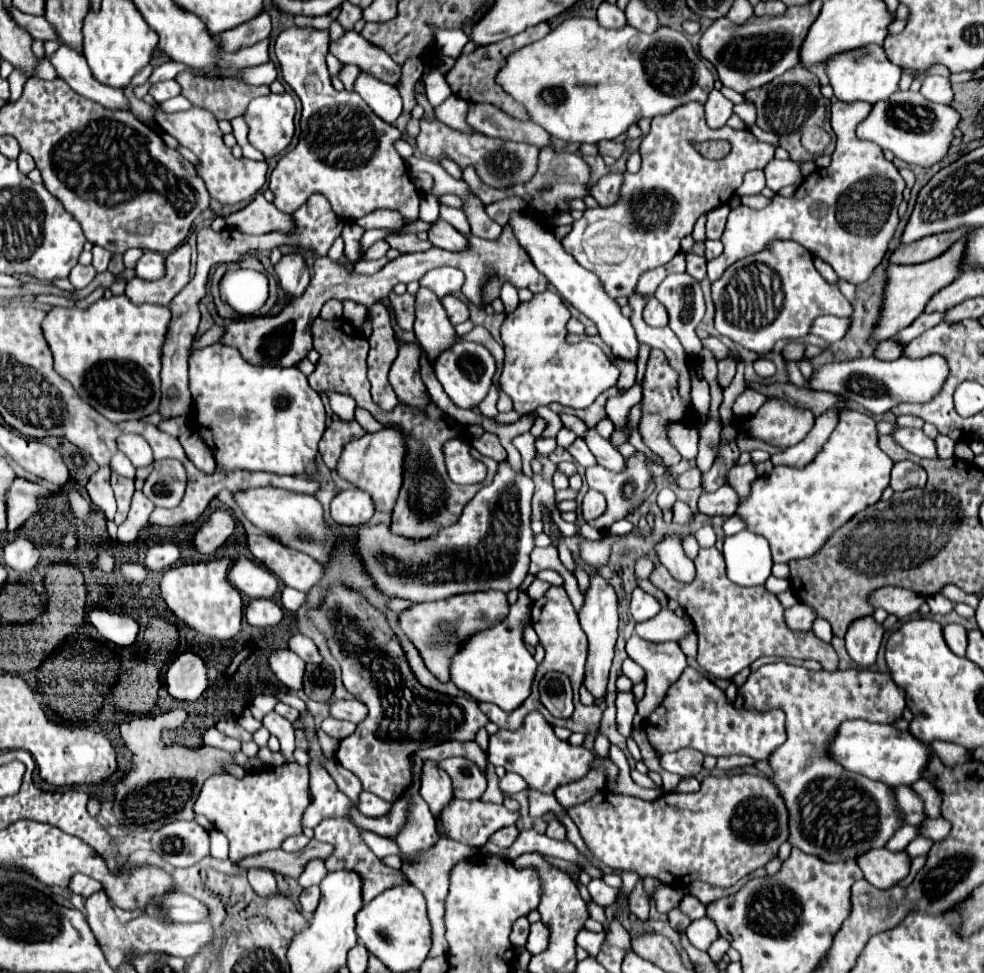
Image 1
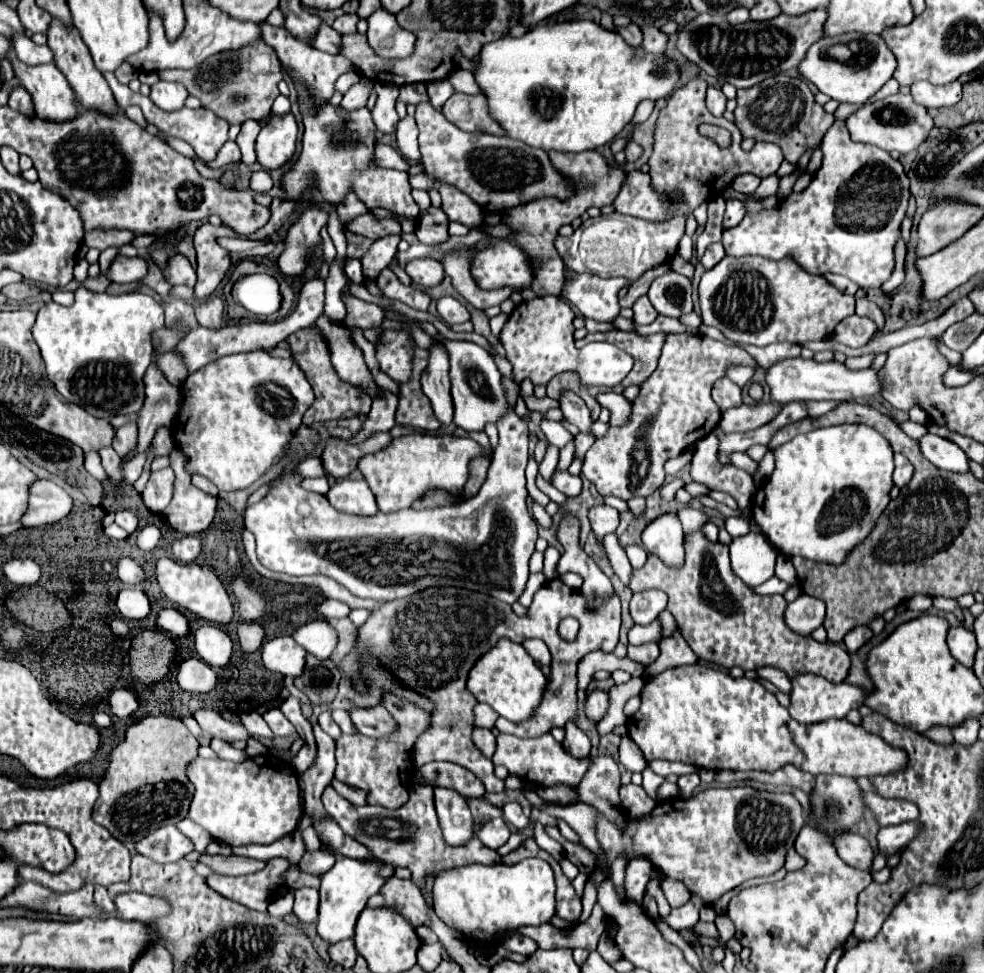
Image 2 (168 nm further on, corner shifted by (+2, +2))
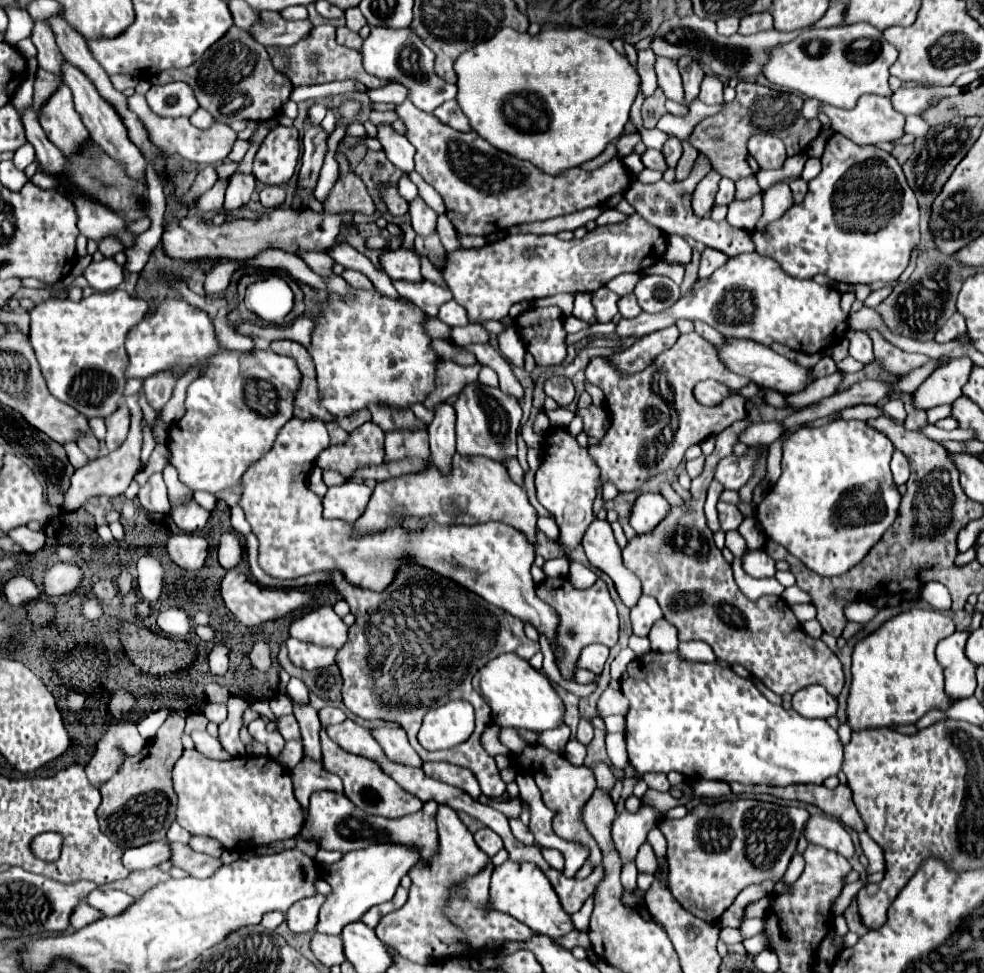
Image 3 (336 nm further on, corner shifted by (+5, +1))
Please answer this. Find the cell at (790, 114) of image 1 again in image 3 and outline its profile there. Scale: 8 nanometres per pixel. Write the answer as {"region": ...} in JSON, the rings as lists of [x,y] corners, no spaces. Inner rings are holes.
{"region":[[[740,81],[736,87],[736,99],[732,103],[726,103],[720,113],[704,119],[690,135],[690,143],[700,153],[706,153],[706,157],[710,157],[712,167],[722,177],[728,177],[732,181],[750,177],[752,169],[746,161],[746,157],[748,157],[746,143],[754,133],[764,131],[764,133],[778,135],[782,141],[786,141],[790,157],[804,153],[808,149],[810,141],[818,137],[820,121],[818,119],[806,121],[800,113],[802,103],[804,103],[804,99],[796,93],[778,93],[774,89],[768,89],[768,87],[762,87],[756,83]]]}

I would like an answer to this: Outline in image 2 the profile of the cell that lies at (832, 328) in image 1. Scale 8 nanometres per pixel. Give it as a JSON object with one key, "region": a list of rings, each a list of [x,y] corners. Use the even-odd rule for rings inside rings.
{"region":[[[857,314],[841,320],[835,330],[833,330],[833,338],[845,346],[851,346],[851,348],[859,348],[859,346],[865,346],[871,338],[873,338],[873,332],[877,332],[877,326],[873,320],[869,318],[861,318]]]}

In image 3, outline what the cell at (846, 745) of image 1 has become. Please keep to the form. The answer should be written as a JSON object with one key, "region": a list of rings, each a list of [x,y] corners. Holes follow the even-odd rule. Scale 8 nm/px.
{"region":[[[650,651],[636,657],[620,679],[620,691],[630,701],[626,715],[628,759],[638,775],[678,771],[688,779],[718,779],[744,785],[792,785],[822,783],[842,765],[838,733],[824,719],[806,719],[794,709],[772,705],[750,679],[738,677],[728,665],[696,663],[674,653]]]}

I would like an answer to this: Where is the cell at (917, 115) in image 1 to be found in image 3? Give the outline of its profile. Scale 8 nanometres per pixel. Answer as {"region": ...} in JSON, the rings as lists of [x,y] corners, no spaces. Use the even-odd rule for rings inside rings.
{"region":[[[860,97],[854,109],[838,109],[832,105],[822,105],[820,113],[824,113],[830,119],[830,127],[836,133],[842,133],[856,145],[876,145],[880,141],[894,141],[904,135],[904,117],[900,113],[894,113],[894,107],[890,105],[890,97]]]}

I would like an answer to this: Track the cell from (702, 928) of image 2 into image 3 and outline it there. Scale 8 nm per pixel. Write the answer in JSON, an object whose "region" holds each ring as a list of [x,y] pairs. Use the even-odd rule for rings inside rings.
{"region":[[[724,927],[719,933],[719,939],[727,945],[741,943],[743,937],[741,936],[739,928]]]}

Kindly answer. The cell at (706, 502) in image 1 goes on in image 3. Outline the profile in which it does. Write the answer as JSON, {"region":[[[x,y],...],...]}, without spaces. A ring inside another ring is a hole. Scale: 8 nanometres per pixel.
{"region":[[[720,501],[718,503],[718,515],[720,515],[720,523],[722,523],[722,531],[732,531],[732,529],[738,529],[744,515],[738,511],[736,505],[732,503],[724,503]]]}

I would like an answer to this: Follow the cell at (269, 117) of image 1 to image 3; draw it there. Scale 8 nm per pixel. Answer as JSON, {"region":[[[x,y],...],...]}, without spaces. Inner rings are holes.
{"region":[[[276,127],[264,137],[254,157],[256,179],[264,185],[284,185],[294,175],[298,155],[298,131],[294,127]]]}

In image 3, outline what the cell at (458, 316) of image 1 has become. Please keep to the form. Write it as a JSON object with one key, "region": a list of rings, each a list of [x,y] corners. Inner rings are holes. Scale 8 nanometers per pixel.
{"region":[[[448,301],[446,305],[442,305],[438,319],[444,321],[450,327],[458,327],[458,325],[468,325],[468,317],[466,317],[466,309],[462,309],[456,301]]]}

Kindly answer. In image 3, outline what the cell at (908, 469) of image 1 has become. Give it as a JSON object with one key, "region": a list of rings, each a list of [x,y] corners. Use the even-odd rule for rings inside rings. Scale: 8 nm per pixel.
{"region":[[[896,451],[892,457],[892,475],[894,475],[894,483],[902,485],[908,481],[910,477],[910,467],[908,467],[908,459],[904,457],[902,451]]]}

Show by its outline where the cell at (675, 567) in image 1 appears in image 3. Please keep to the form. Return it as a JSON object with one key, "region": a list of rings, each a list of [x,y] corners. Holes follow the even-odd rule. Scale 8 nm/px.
{"region":[[[642,493],[636,497],[632,511],[628,515],[628,523],[636,533],[646,533],[666,517],[670,505],[660,493]]]}

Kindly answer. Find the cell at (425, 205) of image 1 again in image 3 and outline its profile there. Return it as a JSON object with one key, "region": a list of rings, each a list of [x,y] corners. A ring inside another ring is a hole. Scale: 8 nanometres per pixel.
{"region":[[[402,175],[402,177],[398,179],[398,195],[400,195],[402,199],[406,199],[406,201],[412,201],[412,199],[418,195],[418,189],[416,189],[416,185],[410,181],[408,175]]]}

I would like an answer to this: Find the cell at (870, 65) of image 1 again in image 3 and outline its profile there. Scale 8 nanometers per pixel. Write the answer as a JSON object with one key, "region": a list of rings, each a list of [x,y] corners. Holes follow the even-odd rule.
{"region":[[[838,25],[830,29],[804,29],[796,39],[768,51],[762,75],[784,89],[802,93],[822,103],[852,109],[860,95],[890,97],[888,69],[896,61],[896,49],[872,25]]]}

